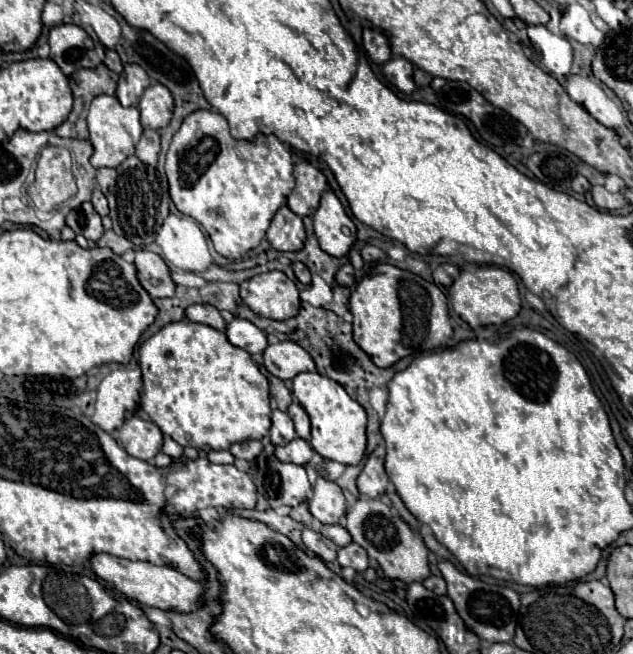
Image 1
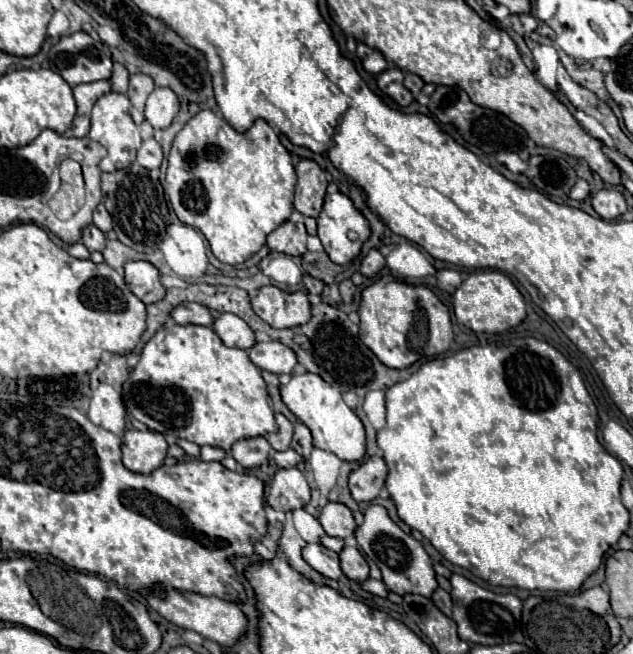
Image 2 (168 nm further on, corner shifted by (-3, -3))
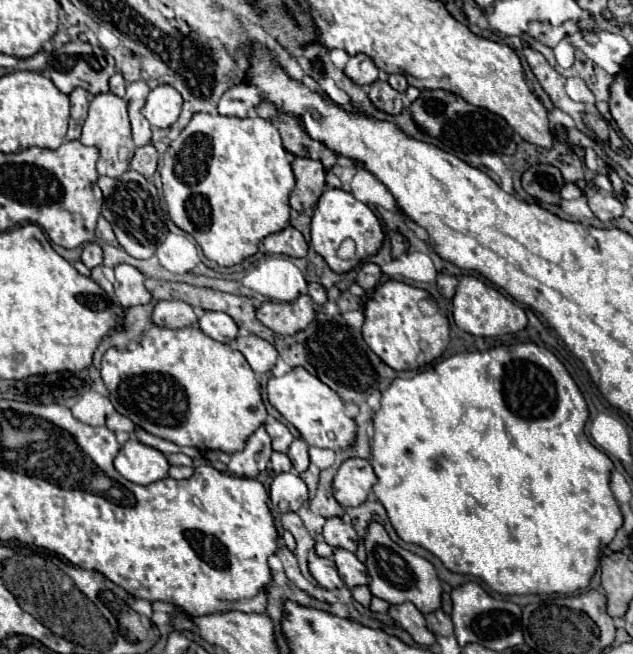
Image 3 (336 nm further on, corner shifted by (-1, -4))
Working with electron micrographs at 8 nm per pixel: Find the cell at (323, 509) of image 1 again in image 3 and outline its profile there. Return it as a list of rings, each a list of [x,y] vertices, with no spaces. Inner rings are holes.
[[[342,517],[326,519],[322,535],[324,535],[324,541],[332,547],[340,547],[340,549],[346,549],[346,551],[352,551],[352,553],[356,551],[358,533],[350,523],[342,521]]]

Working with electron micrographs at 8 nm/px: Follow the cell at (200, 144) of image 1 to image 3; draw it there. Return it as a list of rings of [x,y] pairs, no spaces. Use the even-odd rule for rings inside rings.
[[[194,113],[190,123],[170,143],[160,169],[164,199],[170,219],[186,233],[190,233],[204,255],[220,267],[232,267],[258,251],[258,245],[270,233],[284,229],[290,221],[290,191],[294,189],[294,173],[288,153],[282,147],[278,129],[262,117],[224,117],[210,113]]]

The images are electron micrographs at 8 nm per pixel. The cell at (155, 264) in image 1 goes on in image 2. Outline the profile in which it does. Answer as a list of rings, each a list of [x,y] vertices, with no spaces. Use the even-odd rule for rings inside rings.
[[[150,262],[124,264],[124,280],[130,292],[134,292],[134,296],[138,296],[144,304],[154,304],[166,294],[160,284],[160,272]]]

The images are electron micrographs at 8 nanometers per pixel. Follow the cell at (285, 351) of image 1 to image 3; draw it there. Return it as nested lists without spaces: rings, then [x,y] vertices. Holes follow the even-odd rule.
[[[256,335],[238,337],[236,339],[236,349],[246,357],[252,371],[256,371],[256,373],[272,371],[272,367],[278,361],[276,347],[268,341],[264,341],[262,337],[256,337]]]

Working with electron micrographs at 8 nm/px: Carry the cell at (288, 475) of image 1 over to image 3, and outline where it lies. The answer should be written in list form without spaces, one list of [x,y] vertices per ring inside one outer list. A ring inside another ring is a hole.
[[[278,473],[270,487],[270,501],[280,511],[298,511],[308,501],[308,487],[296,473]]]

